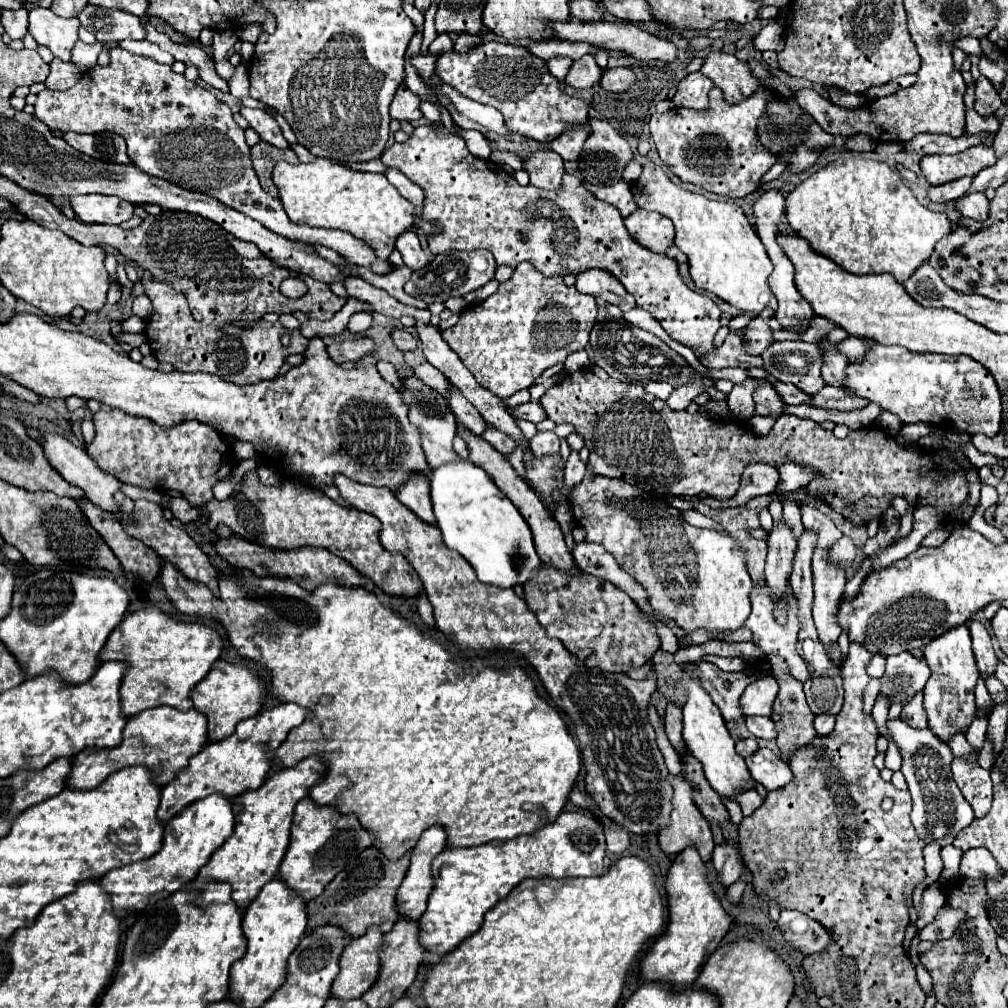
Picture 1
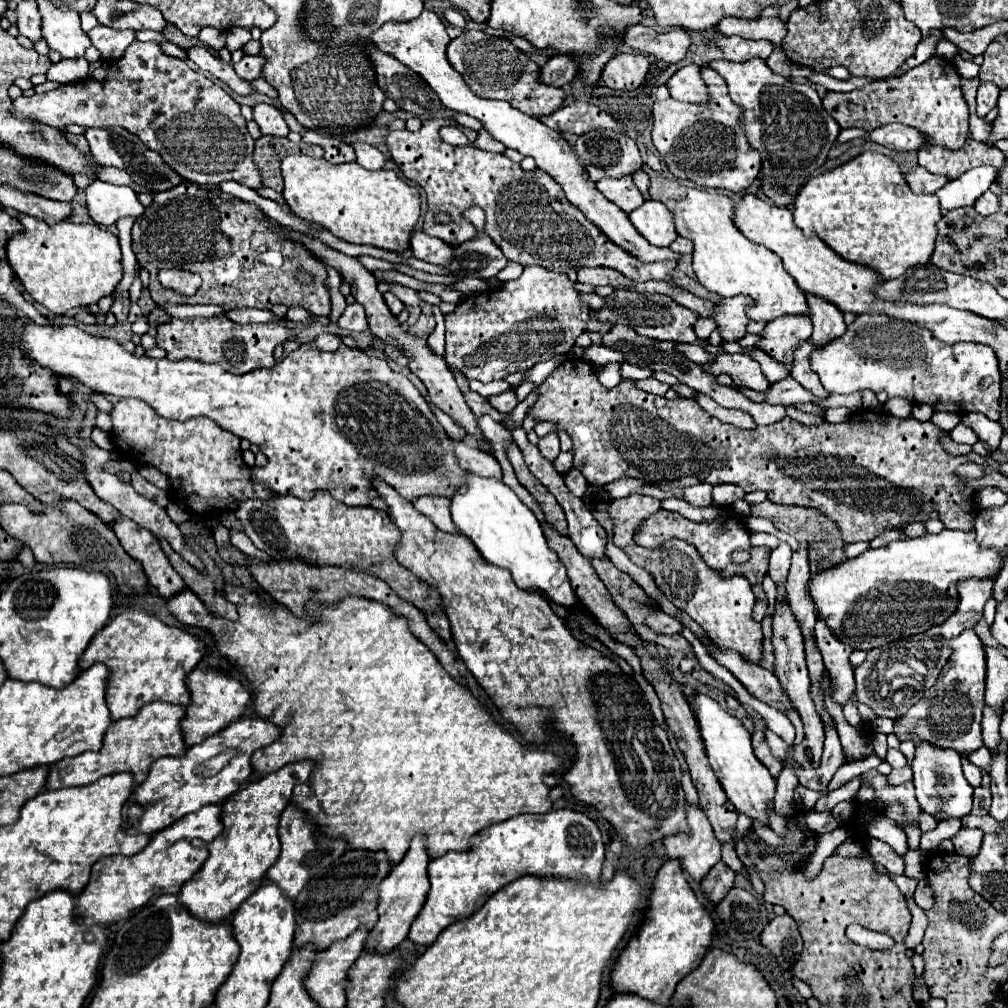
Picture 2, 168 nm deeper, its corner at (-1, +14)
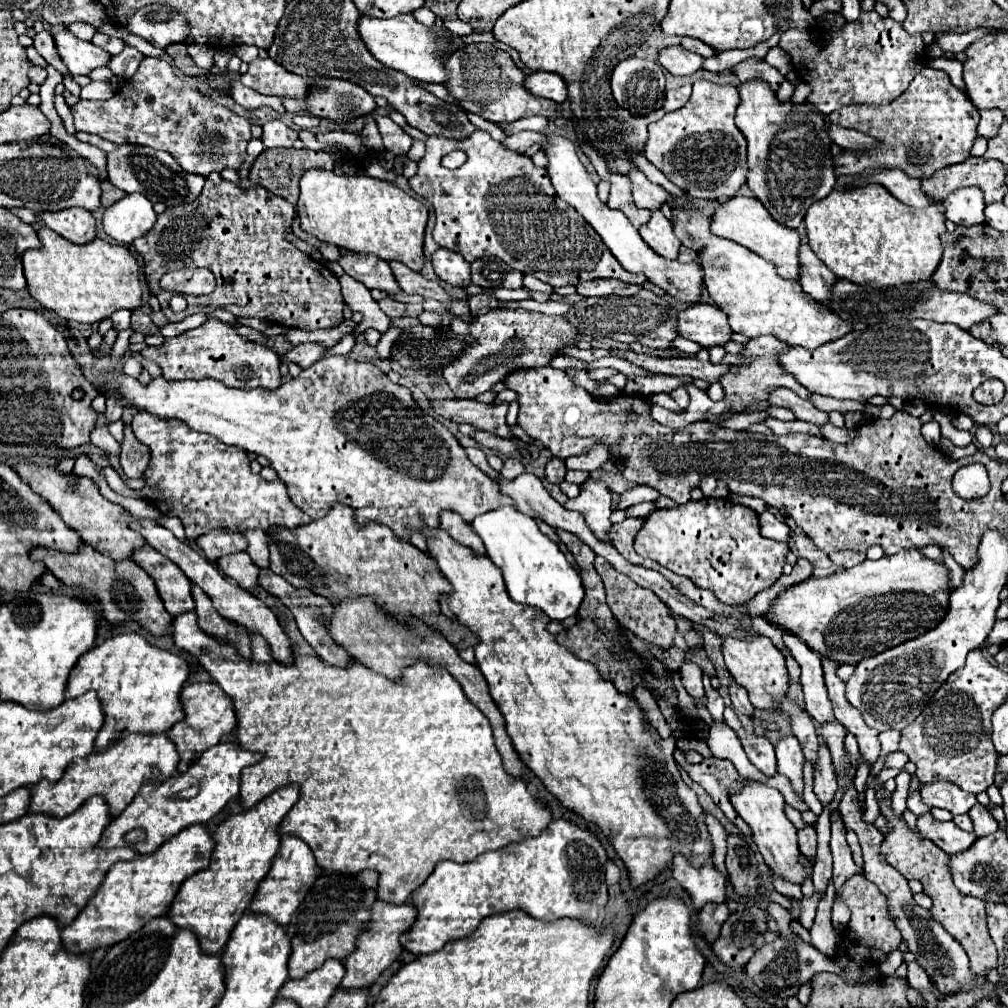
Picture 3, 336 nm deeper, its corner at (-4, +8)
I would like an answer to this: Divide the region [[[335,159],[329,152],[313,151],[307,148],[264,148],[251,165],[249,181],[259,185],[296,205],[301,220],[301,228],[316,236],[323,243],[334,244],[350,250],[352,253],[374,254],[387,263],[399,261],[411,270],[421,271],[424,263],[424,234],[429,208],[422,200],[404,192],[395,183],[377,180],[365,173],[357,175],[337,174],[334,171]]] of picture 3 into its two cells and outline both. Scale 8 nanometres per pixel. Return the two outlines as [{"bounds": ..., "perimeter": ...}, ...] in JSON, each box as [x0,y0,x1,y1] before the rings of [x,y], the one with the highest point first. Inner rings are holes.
[{"bounds":[248,148,335,205],"perimeter":[[[264,148],[251,165],[248,172],[249,181],[259,185],[287,200],[290,204],[296,205],[299,189],[299,177],[303,172],[310,169],[332,170],[335,168],[335,159],[329,152],[318,150],[313,151],[307,148],[300,150],[291,148]]]},{"bounds":[296,169,429,271],"perimeter":[[[310,169],[299,177],[300,194],[296,202],[296,211],[301,220],[301,228],[316,236],[323,243],[334,244],[350,250],[352,253],[374,254],[387,263],[399,261],[411,270],[421,271],[424,263],[424,234],[429,208],[422,200],[404,192],[395,183],[377,180],[365,173],[357,175],[337,174],[332,170]]]}]

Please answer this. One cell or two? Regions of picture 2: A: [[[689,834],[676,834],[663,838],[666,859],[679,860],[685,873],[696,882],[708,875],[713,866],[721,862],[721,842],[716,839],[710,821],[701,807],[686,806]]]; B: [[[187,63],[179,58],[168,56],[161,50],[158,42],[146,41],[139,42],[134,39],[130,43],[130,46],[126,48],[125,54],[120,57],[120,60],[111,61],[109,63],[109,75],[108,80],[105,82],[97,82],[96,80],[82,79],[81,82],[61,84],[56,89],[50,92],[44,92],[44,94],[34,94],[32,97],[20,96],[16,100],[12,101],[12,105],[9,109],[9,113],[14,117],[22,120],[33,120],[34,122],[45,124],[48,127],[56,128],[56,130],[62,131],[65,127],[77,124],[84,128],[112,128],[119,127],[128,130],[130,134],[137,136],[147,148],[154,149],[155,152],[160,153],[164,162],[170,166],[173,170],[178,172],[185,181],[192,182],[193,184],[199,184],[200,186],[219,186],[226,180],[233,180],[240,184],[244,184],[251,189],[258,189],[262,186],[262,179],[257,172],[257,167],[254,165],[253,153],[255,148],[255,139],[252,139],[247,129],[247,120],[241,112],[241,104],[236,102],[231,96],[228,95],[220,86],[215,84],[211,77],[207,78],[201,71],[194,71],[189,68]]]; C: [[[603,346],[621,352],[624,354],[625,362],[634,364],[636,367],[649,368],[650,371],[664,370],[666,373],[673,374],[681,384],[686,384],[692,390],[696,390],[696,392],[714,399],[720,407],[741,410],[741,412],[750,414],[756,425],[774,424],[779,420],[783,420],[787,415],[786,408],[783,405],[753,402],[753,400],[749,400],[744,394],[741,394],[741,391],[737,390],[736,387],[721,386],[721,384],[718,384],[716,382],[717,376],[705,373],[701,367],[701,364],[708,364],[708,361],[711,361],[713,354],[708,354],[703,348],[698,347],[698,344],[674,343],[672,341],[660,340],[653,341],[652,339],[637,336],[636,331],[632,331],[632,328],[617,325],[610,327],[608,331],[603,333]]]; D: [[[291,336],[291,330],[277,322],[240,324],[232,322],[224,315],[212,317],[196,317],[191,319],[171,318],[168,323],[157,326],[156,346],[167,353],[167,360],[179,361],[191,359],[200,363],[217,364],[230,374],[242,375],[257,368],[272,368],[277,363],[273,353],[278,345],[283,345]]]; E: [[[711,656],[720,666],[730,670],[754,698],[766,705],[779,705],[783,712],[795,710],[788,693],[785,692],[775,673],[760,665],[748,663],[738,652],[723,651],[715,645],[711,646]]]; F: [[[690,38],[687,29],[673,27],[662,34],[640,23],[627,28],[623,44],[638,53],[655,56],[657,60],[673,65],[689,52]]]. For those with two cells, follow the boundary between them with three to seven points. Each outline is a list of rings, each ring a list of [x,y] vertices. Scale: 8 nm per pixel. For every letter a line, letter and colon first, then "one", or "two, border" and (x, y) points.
A: one
B: one
C: two, border (676, 343), (675, 347), (681, 353), (700, 365)
D: one
E: one
F: one

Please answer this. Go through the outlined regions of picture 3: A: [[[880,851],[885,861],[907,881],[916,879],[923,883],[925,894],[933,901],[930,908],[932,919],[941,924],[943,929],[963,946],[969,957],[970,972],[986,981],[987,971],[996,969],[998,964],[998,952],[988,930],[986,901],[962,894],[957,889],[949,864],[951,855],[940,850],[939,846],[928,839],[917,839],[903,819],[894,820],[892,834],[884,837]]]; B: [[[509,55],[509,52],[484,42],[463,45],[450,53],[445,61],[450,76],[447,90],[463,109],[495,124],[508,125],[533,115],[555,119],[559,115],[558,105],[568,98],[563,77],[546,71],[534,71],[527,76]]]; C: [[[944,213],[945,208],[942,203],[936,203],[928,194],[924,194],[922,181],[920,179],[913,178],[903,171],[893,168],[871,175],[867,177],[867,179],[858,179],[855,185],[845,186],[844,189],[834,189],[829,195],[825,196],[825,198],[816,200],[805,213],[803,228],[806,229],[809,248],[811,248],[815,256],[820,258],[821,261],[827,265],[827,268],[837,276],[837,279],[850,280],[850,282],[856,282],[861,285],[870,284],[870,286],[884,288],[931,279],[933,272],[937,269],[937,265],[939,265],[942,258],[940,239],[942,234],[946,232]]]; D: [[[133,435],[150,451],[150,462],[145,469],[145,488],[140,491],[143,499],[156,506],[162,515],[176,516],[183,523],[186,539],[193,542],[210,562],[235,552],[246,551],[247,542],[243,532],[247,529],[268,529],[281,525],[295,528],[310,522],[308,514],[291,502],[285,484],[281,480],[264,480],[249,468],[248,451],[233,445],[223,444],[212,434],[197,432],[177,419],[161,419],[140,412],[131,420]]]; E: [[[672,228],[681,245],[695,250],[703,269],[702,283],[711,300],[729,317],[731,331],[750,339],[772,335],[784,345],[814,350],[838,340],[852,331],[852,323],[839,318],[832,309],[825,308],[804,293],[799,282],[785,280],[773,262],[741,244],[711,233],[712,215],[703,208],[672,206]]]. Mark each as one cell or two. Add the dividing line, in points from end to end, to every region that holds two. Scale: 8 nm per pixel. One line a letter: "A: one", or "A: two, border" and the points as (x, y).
A: one
B: two, border (527, 76), (524, 80), (524, 85), (530, 91), (541, 97), (551, 99), (557, 105)
C: two, border (855, 185), (868, 182), (879, 183), (898, 199), (915, 207), (925, 207), (934, 203)
D: two, border (242, 533), (217, 528), (201, 534), (193, 542)
E: one

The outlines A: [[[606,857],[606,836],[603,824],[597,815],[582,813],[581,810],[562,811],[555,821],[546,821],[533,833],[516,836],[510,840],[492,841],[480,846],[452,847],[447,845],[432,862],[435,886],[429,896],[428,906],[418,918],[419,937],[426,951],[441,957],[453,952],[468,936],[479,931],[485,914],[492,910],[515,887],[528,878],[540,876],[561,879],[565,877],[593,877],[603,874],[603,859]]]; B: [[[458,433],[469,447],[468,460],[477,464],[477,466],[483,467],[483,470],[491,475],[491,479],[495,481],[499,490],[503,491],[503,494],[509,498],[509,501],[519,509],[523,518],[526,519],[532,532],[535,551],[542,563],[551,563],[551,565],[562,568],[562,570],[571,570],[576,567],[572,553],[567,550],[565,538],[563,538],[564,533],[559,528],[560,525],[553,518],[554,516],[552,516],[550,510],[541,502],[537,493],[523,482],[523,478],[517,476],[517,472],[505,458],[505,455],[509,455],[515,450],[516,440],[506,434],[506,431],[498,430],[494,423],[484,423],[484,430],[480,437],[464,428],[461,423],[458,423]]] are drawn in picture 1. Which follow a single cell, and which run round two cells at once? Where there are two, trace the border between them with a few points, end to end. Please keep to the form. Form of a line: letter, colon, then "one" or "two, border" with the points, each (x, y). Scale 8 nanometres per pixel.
A: one
B: two, border (480, 437), (492, 445), (504, 455)

